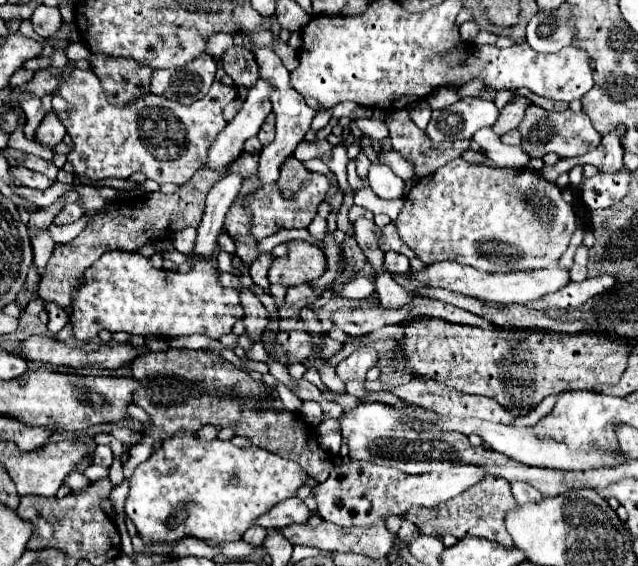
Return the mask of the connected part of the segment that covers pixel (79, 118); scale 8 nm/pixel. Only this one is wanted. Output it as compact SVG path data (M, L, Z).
M75 69L57 93L69 103L69 109L57 111L57 117L73 139L75 147L67 159L77 175L87 175L91 181L99 181L105 177L129 179L133 173L141 171L147 173L147 179L157 183L177 185L189 181L201 167L205 149L225 127L221 115L223 107L237 97L235 87L225 87L215 81L209 93L191 105L147 93L119 107L107 99L99 77L93 71L81 69Z

